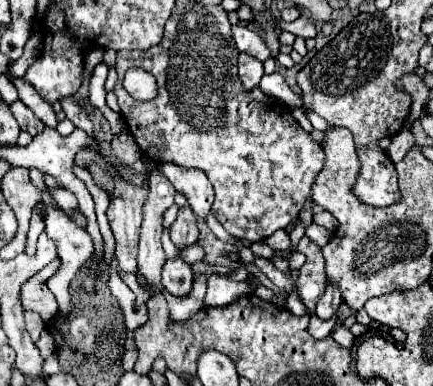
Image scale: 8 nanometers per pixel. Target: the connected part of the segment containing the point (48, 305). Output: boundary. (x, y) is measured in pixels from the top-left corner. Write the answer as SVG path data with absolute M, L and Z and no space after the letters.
M59 257L55 261L51 261L43 271L39 271L37 275L33 275L31 279L27 279L23 285L21 285L21 303L25 309L31 309L31 311L37 311L43 321L51 321L57 313L57 301L55 301L55 295L49 291L47 287L47 281L57 273L61 261Z

